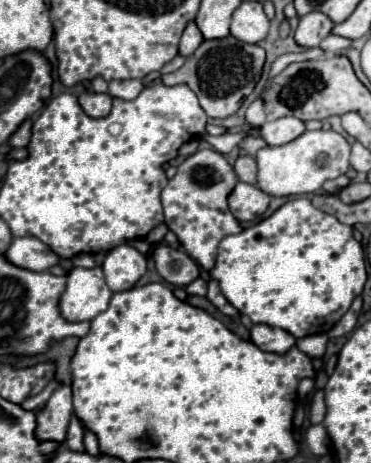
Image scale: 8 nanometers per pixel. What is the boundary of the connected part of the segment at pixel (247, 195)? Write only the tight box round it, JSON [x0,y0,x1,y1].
[229,181,271,221]

